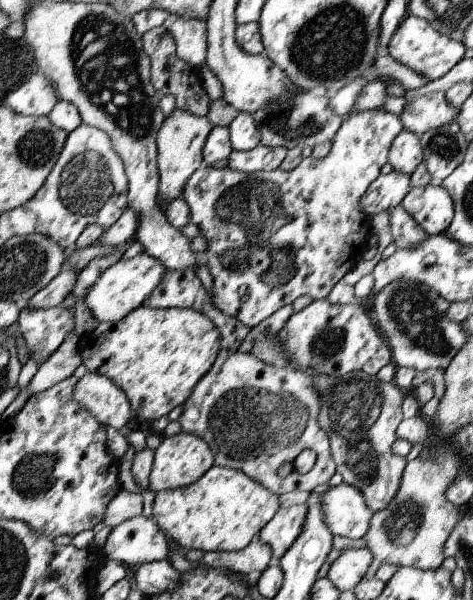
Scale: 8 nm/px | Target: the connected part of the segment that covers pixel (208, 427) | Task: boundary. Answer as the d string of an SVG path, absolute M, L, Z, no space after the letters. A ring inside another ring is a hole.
M194 267L185 269L167 269L164 271L163 281L156 285L151 295L143 302L142 306L150 308L180 307L181 309L198 310L204 313L219 329L222 344L219 346L219 354L212 364L211 370L196 384L190 398L182 406L182 412L177 419L181 430L185 433L203 437L212 450L216 453L216 464L221 467L241 470L247 473L255 481L259 481L270 492L280 496L292 491L311 492L316 486L322 486L329 482L337 472L337 463L331 453L331 444L325 430L319 425L321 414L321 396L316 390L315 382L308 372L294 367L282 367L265 363L250 352L240 352L240 342L248 339L251 328L242 324L237 318L228 316L216 308L211 295L196 275ZM305 448L314 450L317 454L313 468L306 474L299 474L295 468L286 478L278 477L280 464L286 461L294 461L296 456Z

